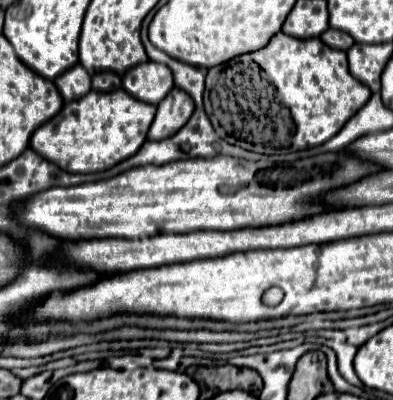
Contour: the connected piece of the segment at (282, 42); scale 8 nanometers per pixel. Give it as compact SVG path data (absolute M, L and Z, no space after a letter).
M280 31L266 47L250 55L254 63L264 67L282 101L288 103L292 121L296 125L290 152L326 143L372 95L366 85L348 73L346 53L328 49L328 45L324 45L320 39L294 39Z

